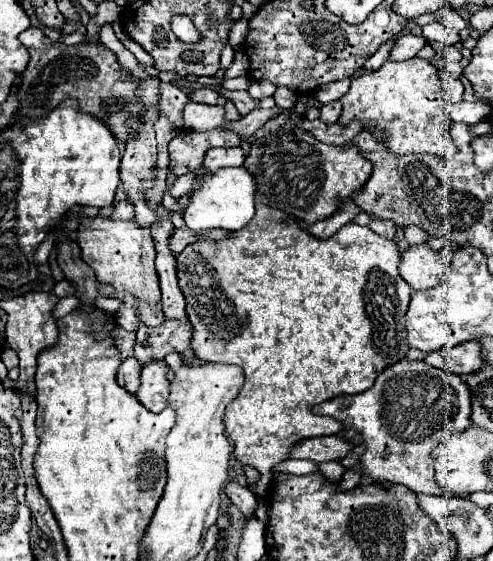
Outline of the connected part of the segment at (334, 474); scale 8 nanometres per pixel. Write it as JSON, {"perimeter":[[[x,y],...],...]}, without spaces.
{"perimeter":[[[336,461],[336,463],[322,463],[320,465],[320,473],[330,479],[330,481],[340,481],[342,479],[342,473],[344,473],[344,467]]]}

